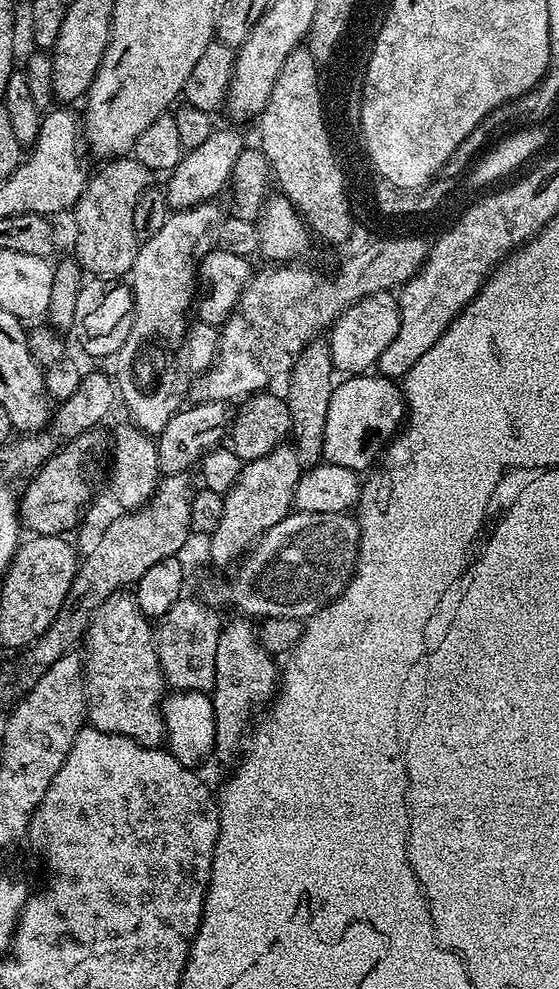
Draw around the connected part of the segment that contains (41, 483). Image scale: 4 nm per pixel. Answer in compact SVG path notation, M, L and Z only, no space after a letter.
M100 430L81 432L72 437L31 477L24 496L18 500L18 515L23 527L37 536L59 536L68 534L77 527L81 515L89 503L88 471L92 468L96 456L106 452L106 436Z

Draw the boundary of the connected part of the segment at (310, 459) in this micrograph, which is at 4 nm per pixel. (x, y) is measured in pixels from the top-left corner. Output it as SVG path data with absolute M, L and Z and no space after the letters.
M317 336L309 341L297 356L291 372L289 396L285 399L292 418L293 433L297 436L294 447L301 469L310 469L321 461L326 413L335 385L336 371L332 364L328 339Z

